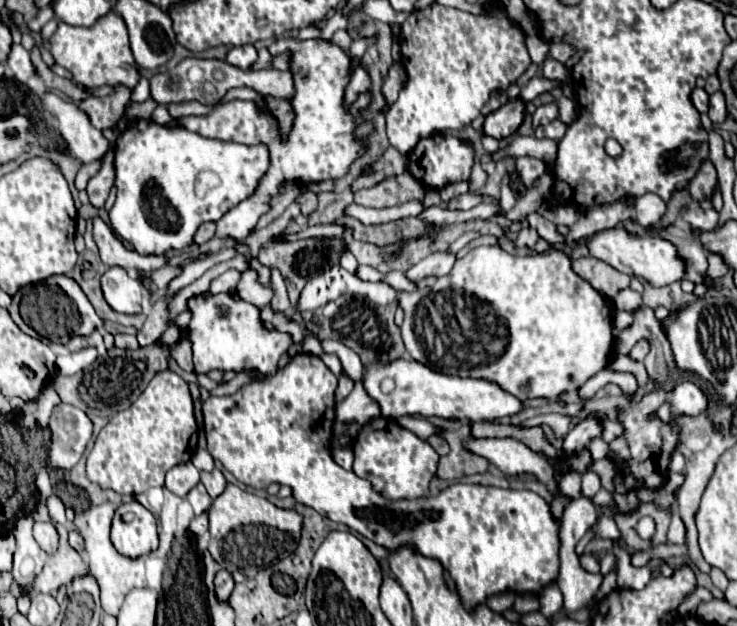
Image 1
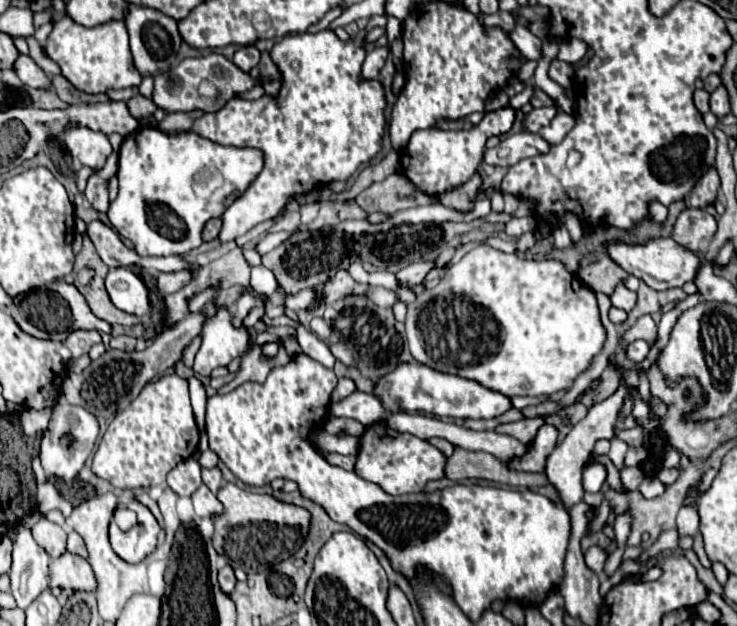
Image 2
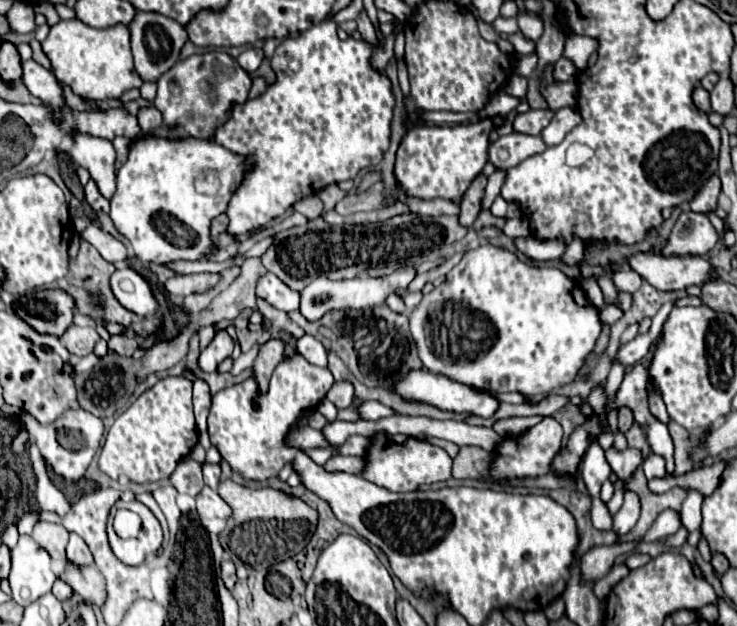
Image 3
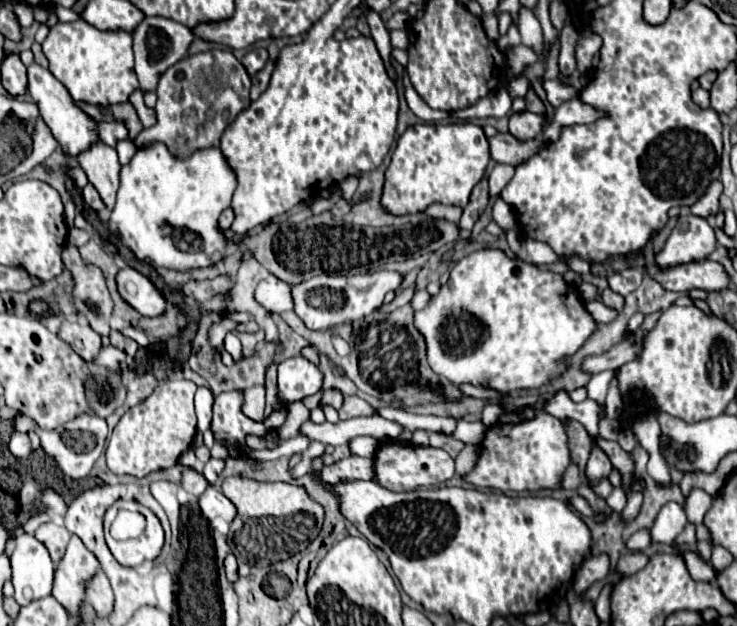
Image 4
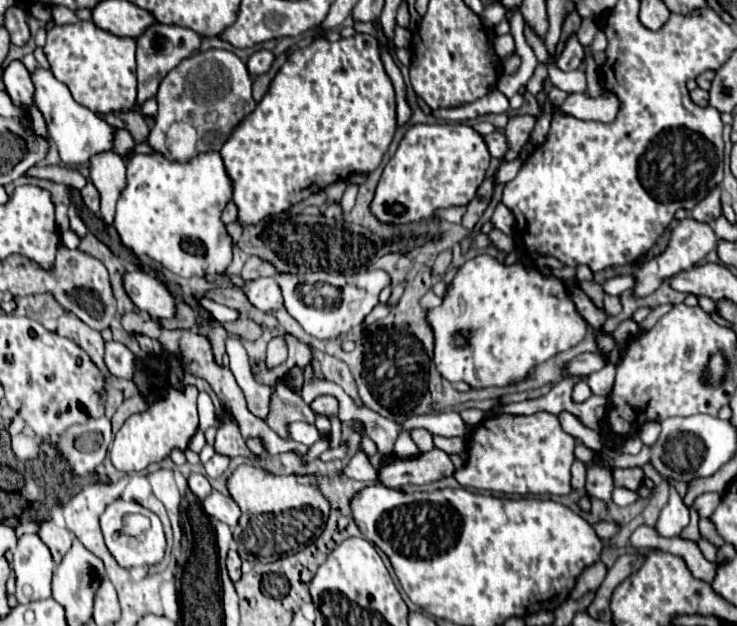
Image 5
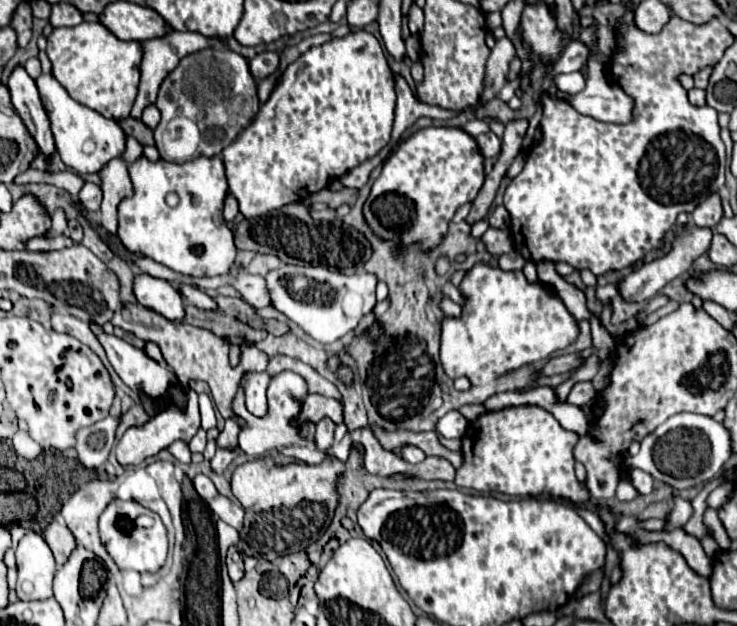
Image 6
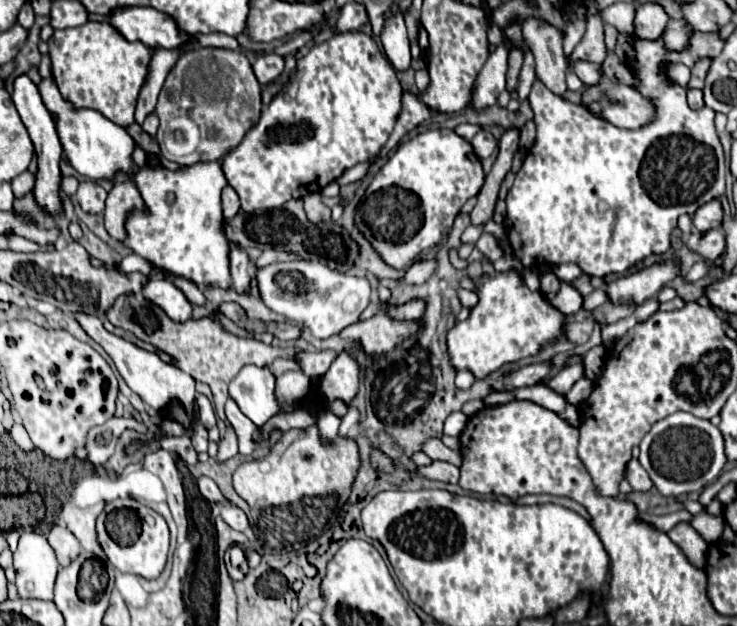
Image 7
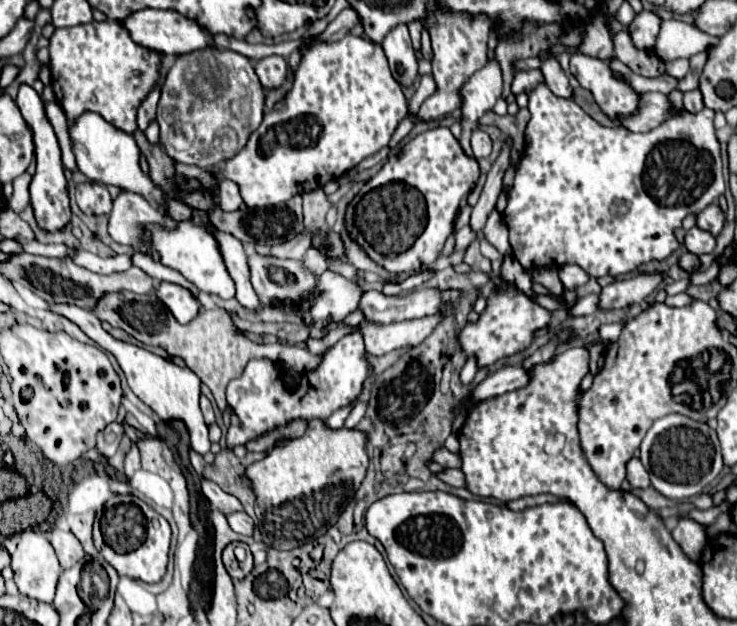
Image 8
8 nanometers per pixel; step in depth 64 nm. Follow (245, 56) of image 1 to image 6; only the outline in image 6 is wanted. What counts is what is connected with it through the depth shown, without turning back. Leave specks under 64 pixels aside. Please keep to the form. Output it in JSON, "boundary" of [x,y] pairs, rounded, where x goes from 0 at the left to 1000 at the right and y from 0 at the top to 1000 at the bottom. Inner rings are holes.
{"boundary":[[[353,83],[339,99],[339,115],[345,125],[361,125],[377,109],[377,86],[374,83]]]}

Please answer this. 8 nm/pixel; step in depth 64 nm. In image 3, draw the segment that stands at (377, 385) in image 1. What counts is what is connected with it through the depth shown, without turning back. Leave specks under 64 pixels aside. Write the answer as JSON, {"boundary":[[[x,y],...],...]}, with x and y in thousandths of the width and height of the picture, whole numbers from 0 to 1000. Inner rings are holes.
{"boundary":[[[578,588],[573,591],[554,591],[554,597],[548,597],[548,607],[537,607],[532,613],[532,626],[545,633],[554,642],[570,642],[570,645],[581,645],[589,649],[600,658],[619,658],[619,661],[643,661],[643,665],[654,665],[654,668],[665,668],[670,665],[670,658],[678,649],[678,639],[673,633],[668,633],[659,623],[649,623],[643,617],[632,617],[624,613],[608,601],[597,601],[589,597]]]}

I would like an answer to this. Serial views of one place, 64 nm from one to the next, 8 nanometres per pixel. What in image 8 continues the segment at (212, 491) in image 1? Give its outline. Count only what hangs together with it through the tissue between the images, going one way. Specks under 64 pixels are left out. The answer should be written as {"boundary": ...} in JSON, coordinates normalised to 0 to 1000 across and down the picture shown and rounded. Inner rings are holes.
{"boundary":[[[472,534],[461,546],[456,546],[448,559],[442,559],[437,581],[431,591],[415,594],[404,613],[404,620],[391,623],[383,610],[380,588],[366,575],[345,575],[336,578],[328,601],[318,604],[309,613],[309,645],[320,655],[326,668],[326,681],[312,681],[307,693],[309,719],[318,719],[323,709],[334,709],[369,687],[372,681],[383,681],[399,668],[440,668],[453,658],[453,652],[475,649],[491,626],[491,610],[502,601],[502,585],[494,572],[494,546],[488,534]]]}

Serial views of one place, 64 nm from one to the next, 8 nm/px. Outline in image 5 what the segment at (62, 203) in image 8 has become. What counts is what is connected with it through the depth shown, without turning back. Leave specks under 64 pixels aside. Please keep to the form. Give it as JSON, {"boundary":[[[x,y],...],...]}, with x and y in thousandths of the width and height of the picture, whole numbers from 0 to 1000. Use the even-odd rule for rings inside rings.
{"boundary":[[[16,96],[14,105],[5,112],[3,131],[16,163],[24,169],[35,169],[35,176],[41,176],[46,208],[52,208],[52,214],[62,214],[62,195],[57,195],[57,182],[52,182],[52,173],[46,169],[46,134],[41,128],[41,115],[35,112],[35,105],[27,96]]]}

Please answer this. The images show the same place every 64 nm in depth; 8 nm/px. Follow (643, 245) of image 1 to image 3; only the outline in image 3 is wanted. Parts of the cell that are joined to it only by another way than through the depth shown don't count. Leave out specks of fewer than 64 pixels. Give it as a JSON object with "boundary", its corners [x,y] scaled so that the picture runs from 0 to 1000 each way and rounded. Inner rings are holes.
{"boundary":[[[887,399],[855,406],[849,422],[890,463],[928,463],[939,454],[953,457],[958,438],[969,438],[963,419],[953,409],[901,409]]]}

